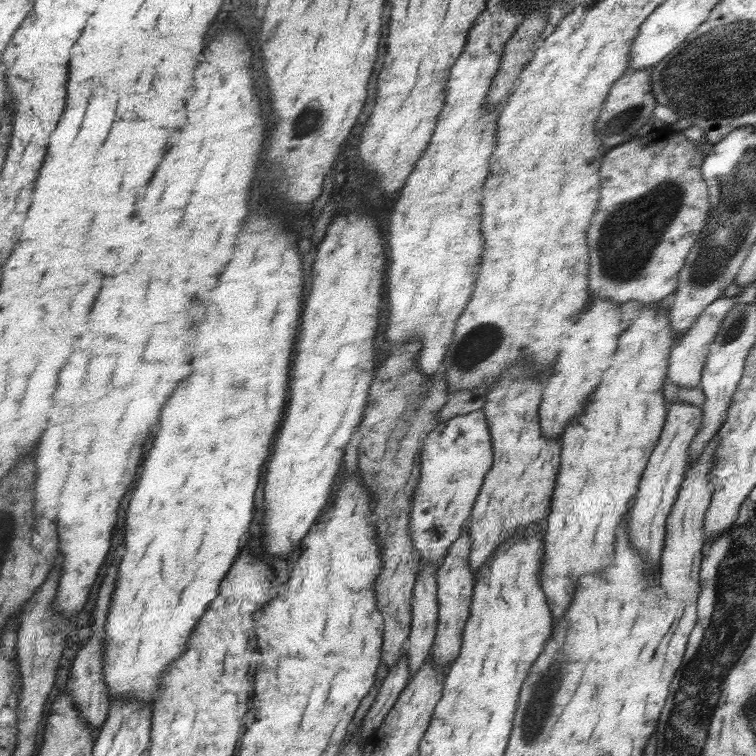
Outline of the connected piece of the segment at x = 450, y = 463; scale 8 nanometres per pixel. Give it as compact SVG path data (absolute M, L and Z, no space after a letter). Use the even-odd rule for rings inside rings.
M482 409L442 421L432 431L432 436L428 436L428 444L423 445L424 476L420 476L420 481L418 481L413 494L409 522L410 536L414 548L420 555L420 569L428 563L441 564L442 560L446 558L451 544L460 535L465 534L475 503L478 502L483 481L487 477L487 472L494 466L494 445L491 441L491 429L487 423L486 413Z

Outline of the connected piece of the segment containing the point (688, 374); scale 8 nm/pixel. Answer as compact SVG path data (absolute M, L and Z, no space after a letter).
M720 297L715 300L710 307L706 308L702 315L696 320L694 326L690 328L681 339L675 341L675 346L671 348L670 366L668 367L668 382L683 386L684 388L698 387L702 380L702 372L707 362L707 356L711 352L711 344L715 342L719 334L723 320L731 311L735 303L733 297Z

